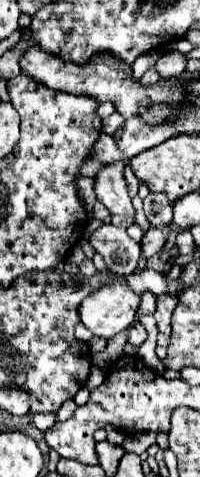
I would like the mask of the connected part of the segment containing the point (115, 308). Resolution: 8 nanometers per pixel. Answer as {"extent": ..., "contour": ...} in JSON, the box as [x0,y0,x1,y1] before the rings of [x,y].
{"extent":[78,278,140,340],"contour":[[[116,278],[82,300],[78,312],[82,324],[94,336],[108,340],[132,324],[138,304],[140,296],[124,280]]]}

